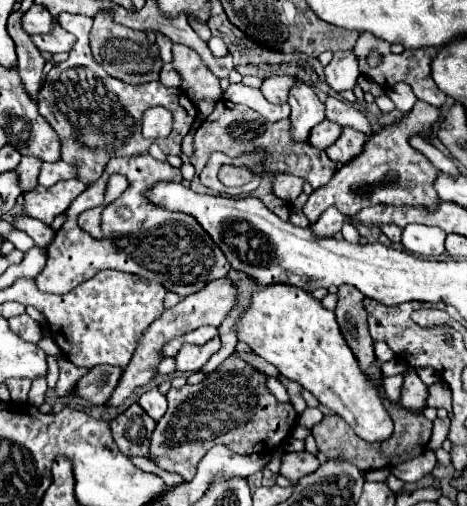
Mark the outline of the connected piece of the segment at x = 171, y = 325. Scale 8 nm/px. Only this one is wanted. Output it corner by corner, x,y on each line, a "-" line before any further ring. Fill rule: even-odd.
220,278
220,280
212,280
210,284
206,284
200,292
182,298
174,308
164,310
162,316
156,318
156,320
136,338
136,350
134,350
134,354
132,354
132,360
130,360
130,364
122,370
122,378
120,378
118,386
114,388
114,392
112,392
112,396
110,396
110,400
108,400
108,406
112,406
112,408
120,406
120,404
134,392
134,388
146,386
146,384
154,378
154,374
156,374
156,370
158,370
158,364
160,364
162,358
164,358
164,356
162,356
162,348
164,348
164,344
166,344
168,340
176,338
176,336
182,336
182,334
186,334
186,332
190,332
190,330
196,330
196,328
200,328
200,326
206,326
206,324
218,326
218,324
224,320
224,316
230,312
230,308
234,306
234,300
236,300
236,290
234,290
232,282
230,282
228,278

